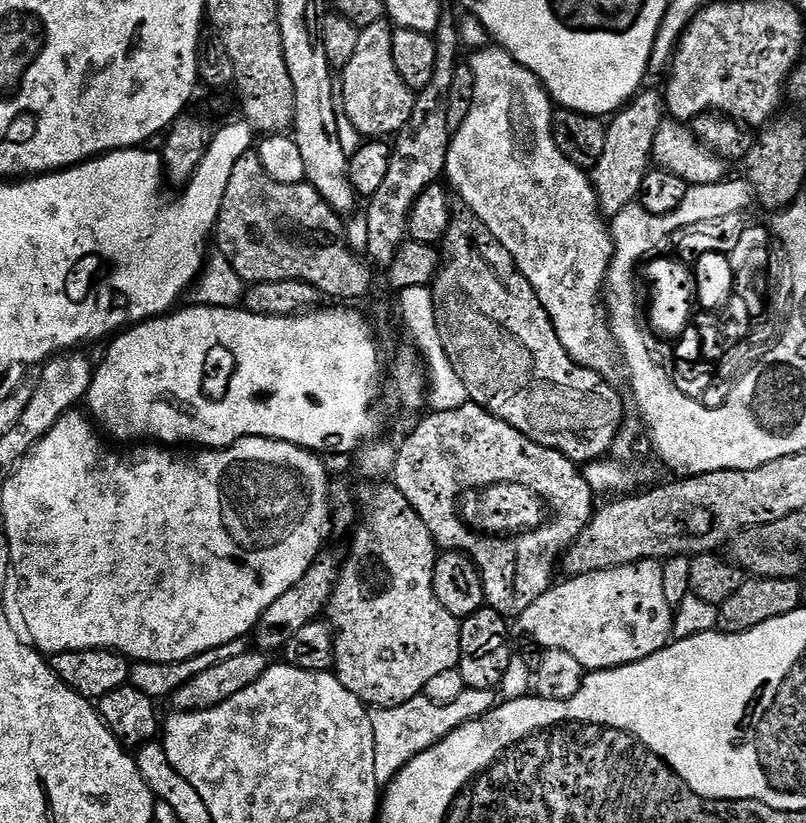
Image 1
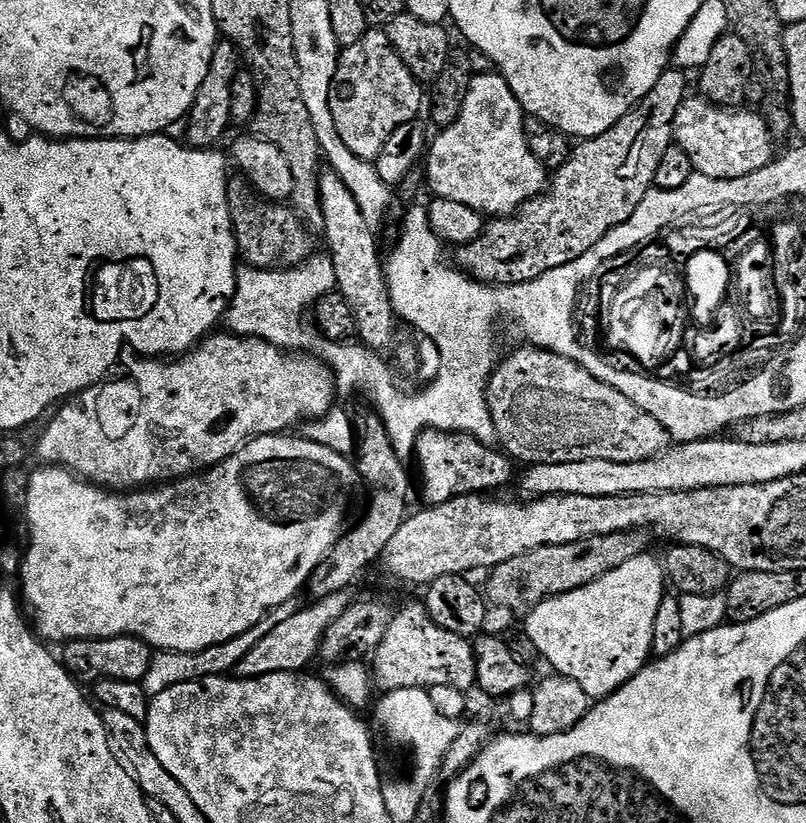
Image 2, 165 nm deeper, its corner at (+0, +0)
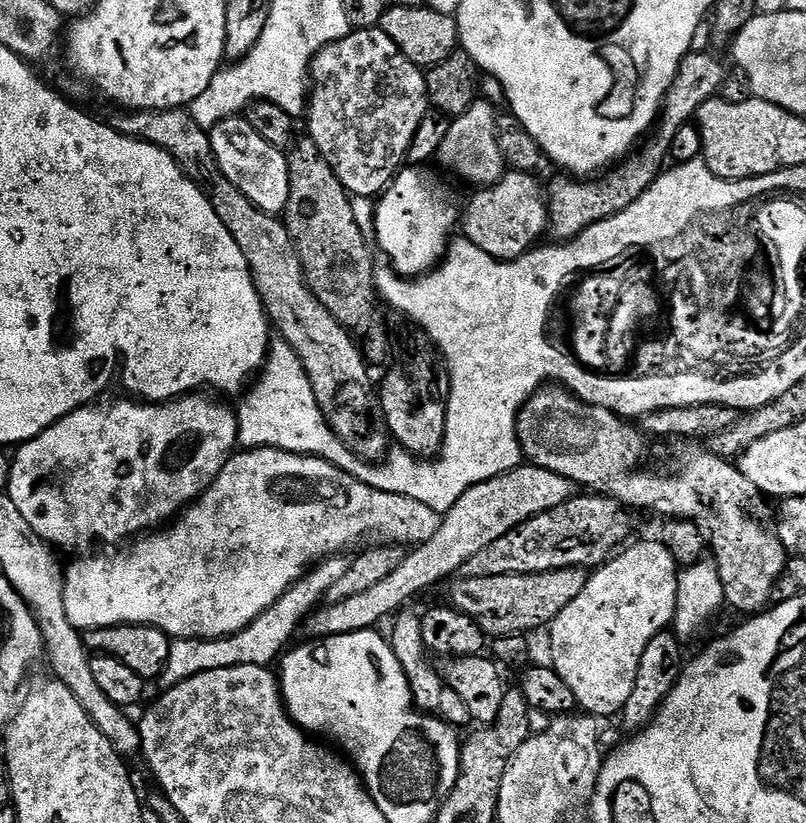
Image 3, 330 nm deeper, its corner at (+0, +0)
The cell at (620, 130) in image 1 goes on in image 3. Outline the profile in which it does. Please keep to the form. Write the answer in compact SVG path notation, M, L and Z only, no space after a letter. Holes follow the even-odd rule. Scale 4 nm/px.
M693 50L682 57L678 74L670 90L664 95L662 115L654 131L635 149L631 158L625 159L619 167L609 171L603 178L569 178L560 174L553 182L552 188L550 184L546 195L551 235L556 235L553 237L557 241L571 242L578 234L582 234L582 230L594 226L594 222L602 222L633 204L665 167L664 159L669 159L674 134L678 134L682 126L693 123L702 102L713 99L721 91L725 73L726 65L724 66L718 57L711 56L708 50Z

